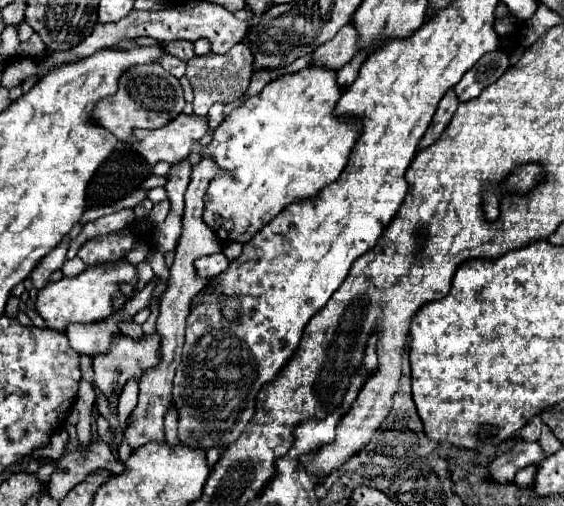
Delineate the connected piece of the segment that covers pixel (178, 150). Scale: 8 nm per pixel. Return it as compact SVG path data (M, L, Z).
M179 114L169 124L155 130L133 130L135 142L125 142L123 146L137 152L149 166L157 162L177 164L185 160L193 144L207 132L207 120L195 114Z

